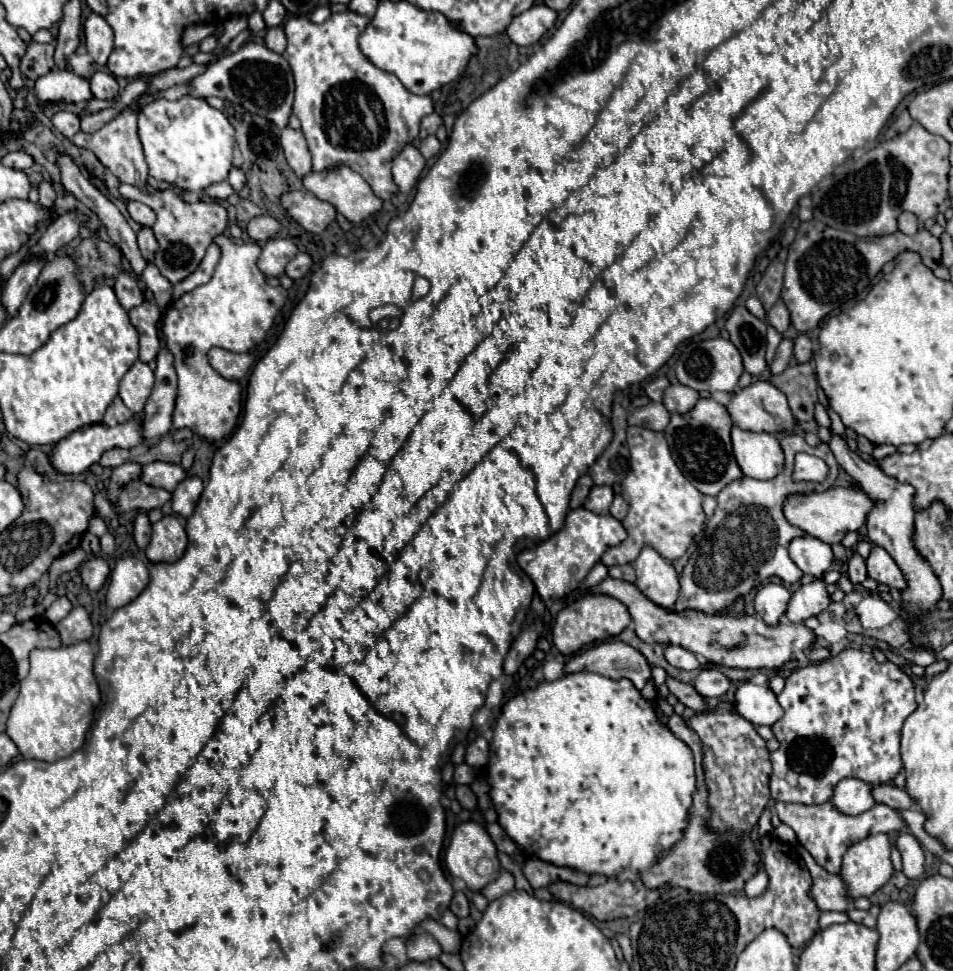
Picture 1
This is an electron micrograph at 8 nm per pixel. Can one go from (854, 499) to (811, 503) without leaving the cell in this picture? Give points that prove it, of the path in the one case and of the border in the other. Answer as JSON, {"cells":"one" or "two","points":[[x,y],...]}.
{"cells":"one","points":[[832,505]]}

